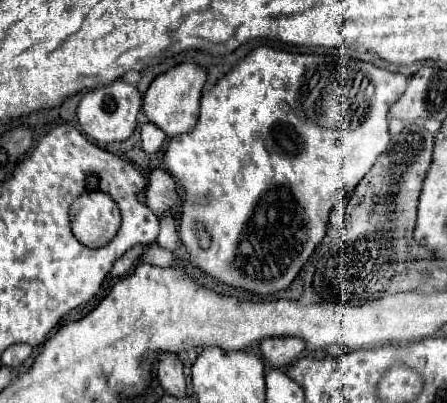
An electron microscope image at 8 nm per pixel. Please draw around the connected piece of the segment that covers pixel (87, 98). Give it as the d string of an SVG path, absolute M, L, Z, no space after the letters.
M117 79L101 89L87 91L77 107L77 121L81 129L99 143L113 143L113 141L125 141L135 125L137 125L137 113L141 111L141 93L135 85L125 83L123 79Z

